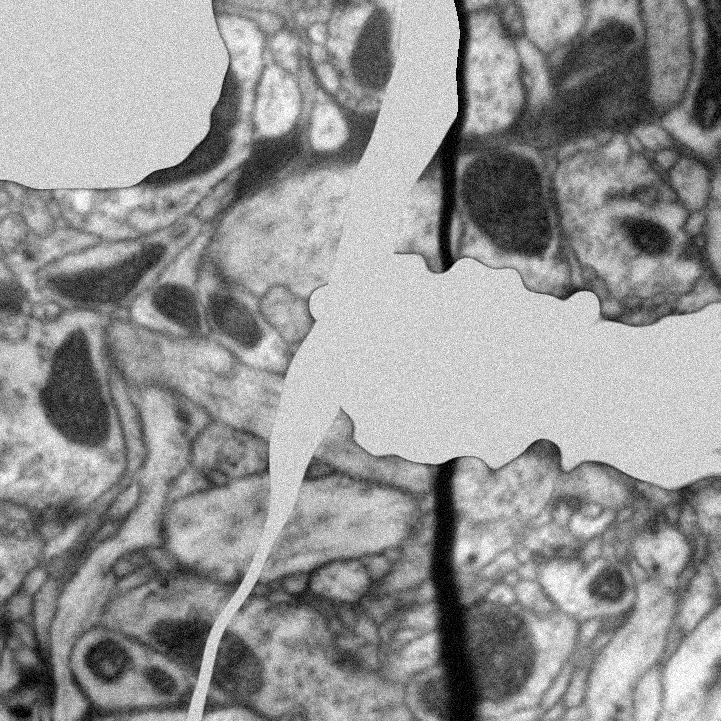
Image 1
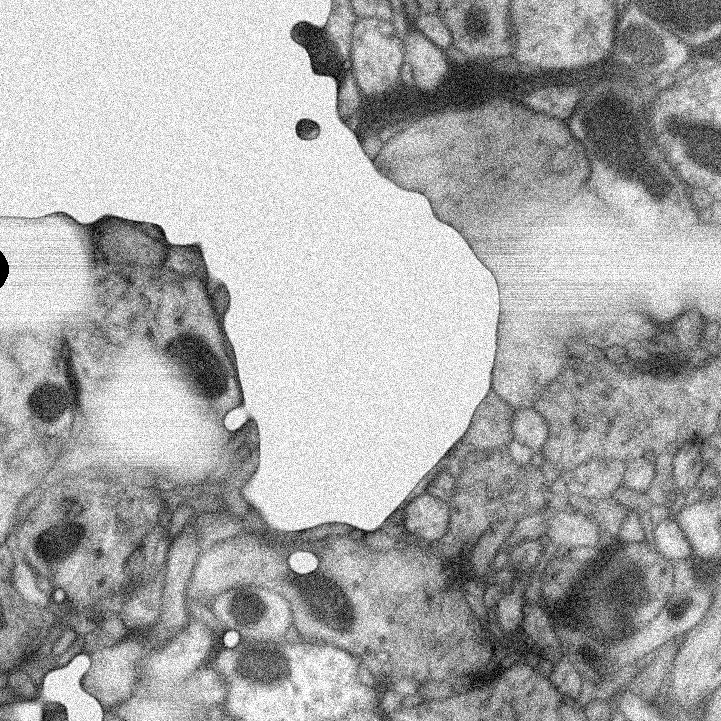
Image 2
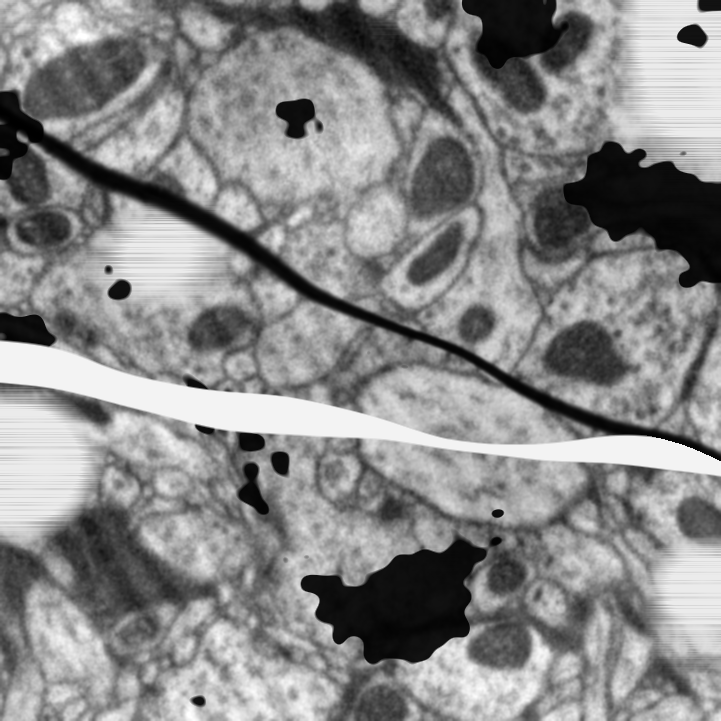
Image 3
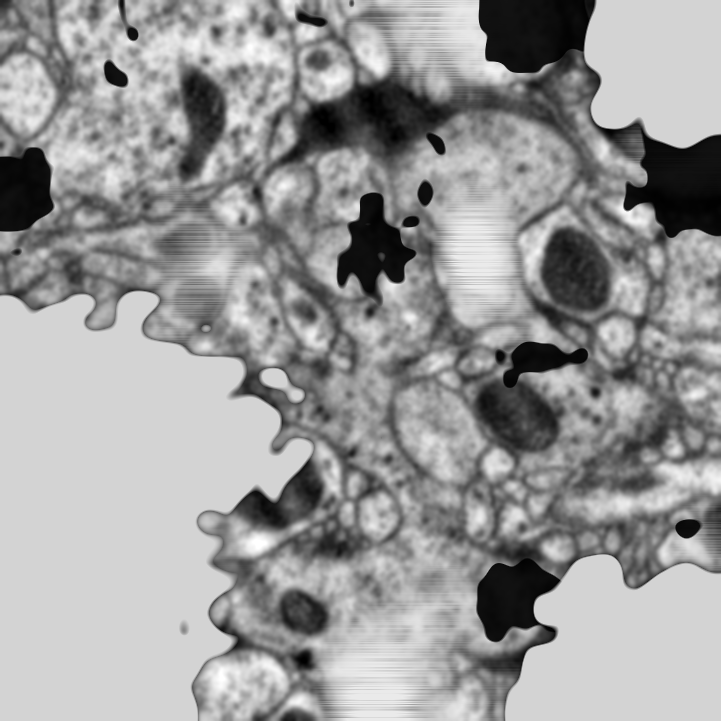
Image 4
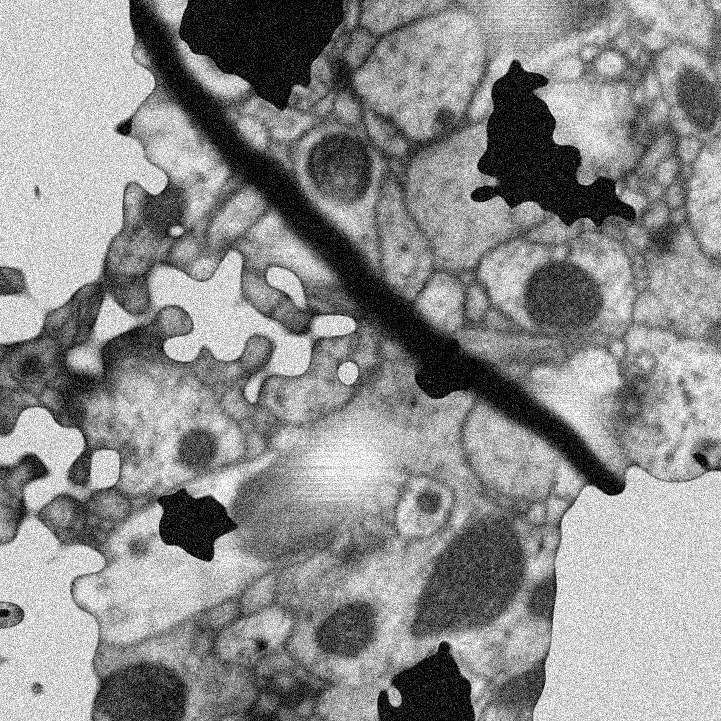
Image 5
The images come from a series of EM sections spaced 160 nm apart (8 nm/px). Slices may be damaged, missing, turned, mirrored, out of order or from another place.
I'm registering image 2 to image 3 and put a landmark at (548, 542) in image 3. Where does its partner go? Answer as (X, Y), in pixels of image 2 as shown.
(207, 572)

